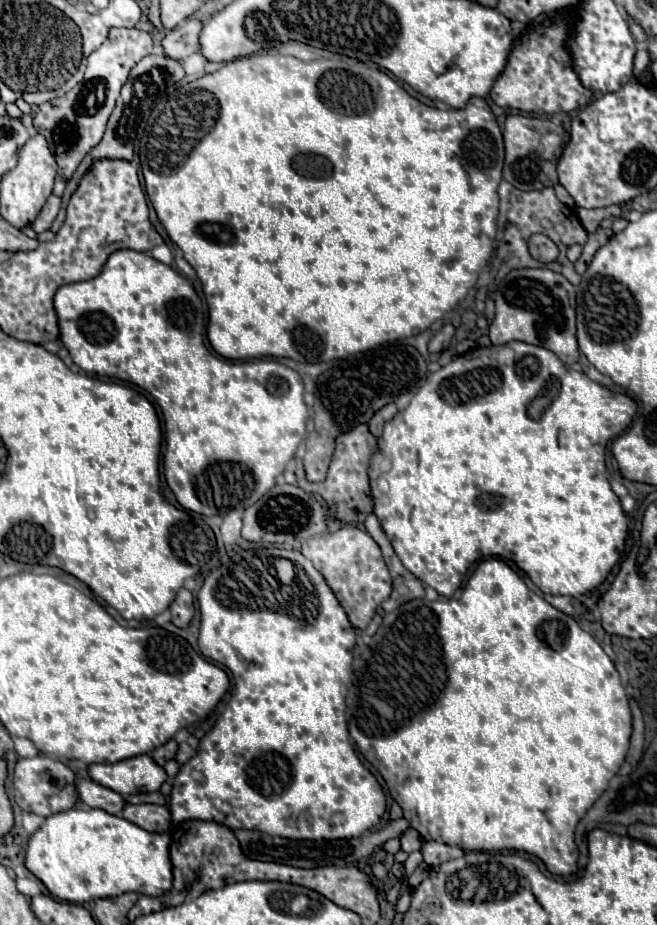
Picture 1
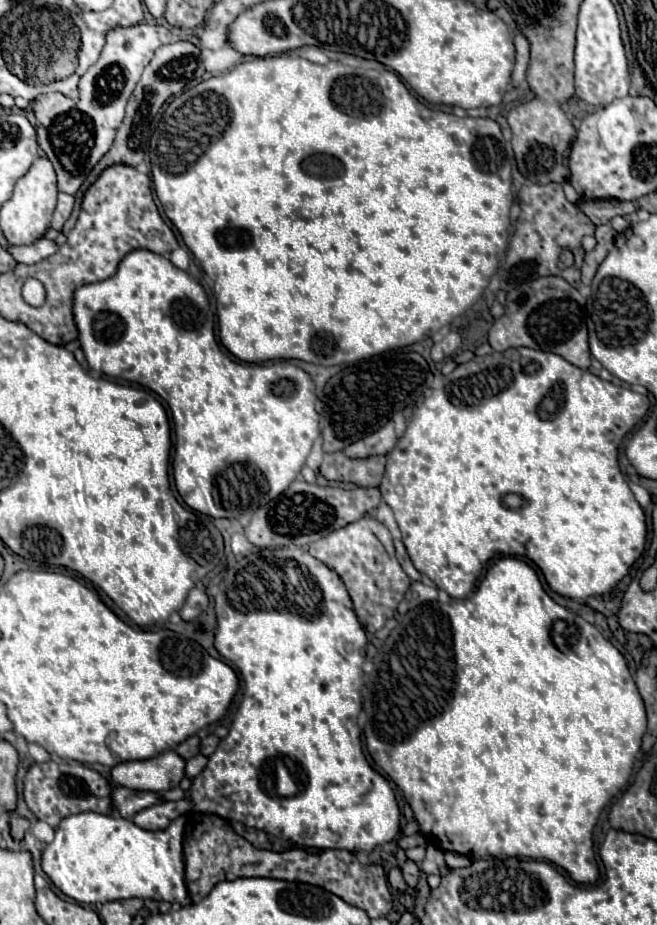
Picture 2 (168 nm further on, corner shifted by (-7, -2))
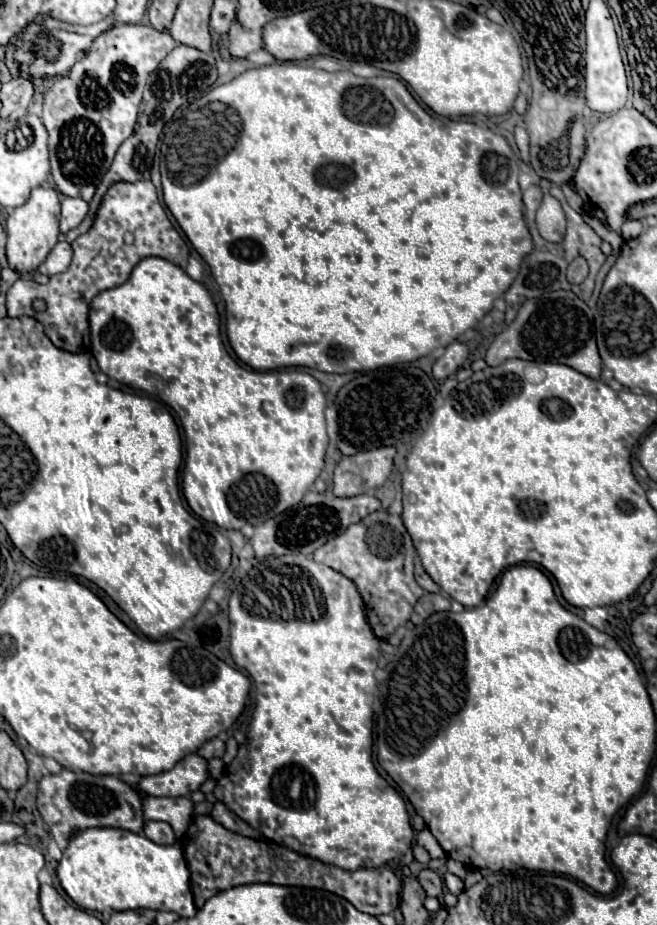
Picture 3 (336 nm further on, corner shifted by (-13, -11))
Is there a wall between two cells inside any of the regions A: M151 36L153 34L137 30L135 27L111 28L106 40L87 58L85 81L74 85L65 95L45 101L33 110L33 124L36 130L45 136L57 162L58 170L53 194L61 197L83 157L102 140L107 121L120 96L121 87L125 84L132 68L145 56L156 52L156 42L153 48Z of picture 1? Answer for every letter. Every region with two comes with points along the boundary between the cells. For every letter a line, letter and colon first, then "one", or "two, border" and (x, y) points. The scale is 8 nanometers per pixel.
A: one

